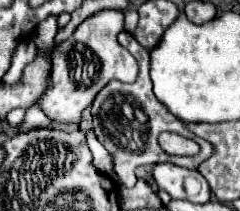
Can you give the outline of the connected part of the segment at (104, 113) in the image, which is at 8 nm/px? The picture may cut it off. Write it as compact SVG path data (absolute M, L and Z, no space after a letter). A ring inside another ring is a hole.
M121 32L119 34L119 44L125 46L129 52L133 52L137 64L139 64L139 76L133 84L125 84L119 80L111 80L95 98L91 112L93 112L93 128L95 128L95 136L99 138L99 142L111 152L113 160L115 160L115 172L119 176L119 182L123 188L131 188L137 182L135 176L135 168L141 164L161 164L161 162L171 162L177 166L185 166L185 168L197 168L199 162L203 158L209 158L211 154L211 144L207 144L203 138L197 138L193 132L189 132L153 94L153 86L149 80L149 52L135 42L135 38L129 32ZM161 132L177 132L181 136L189 136L195 138L201 146L199 154L195 156L169 156L165 154L159 144L157 144L157 136Z

